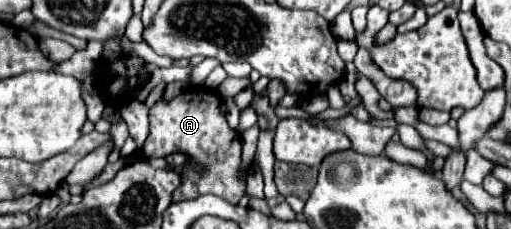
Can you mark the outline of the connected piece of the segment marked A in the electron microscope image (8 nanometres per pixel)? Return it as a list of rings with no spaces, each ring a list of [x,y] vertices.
[[[191,88],[175,96],[173,100],[157,100],[151,110],[149,110],[149,122],[151,122],[151,134],[143,146],[143,154],[147,158],[165,158],[167,154],[181,152],[189,156],[191,162],[201,164],[207,176],[183,176],[179,190],[173,192],[173,202],[183,202],[191,200],[203,194],[215,194],[225,198],[231,204],[239,204],[239,200],[245,196],[245,170],[243,170],[243,160],[241,160],[241,142],[239,134],[229,128],[225,112],[223,112],[223,98],[211,90],[211,88]]]

